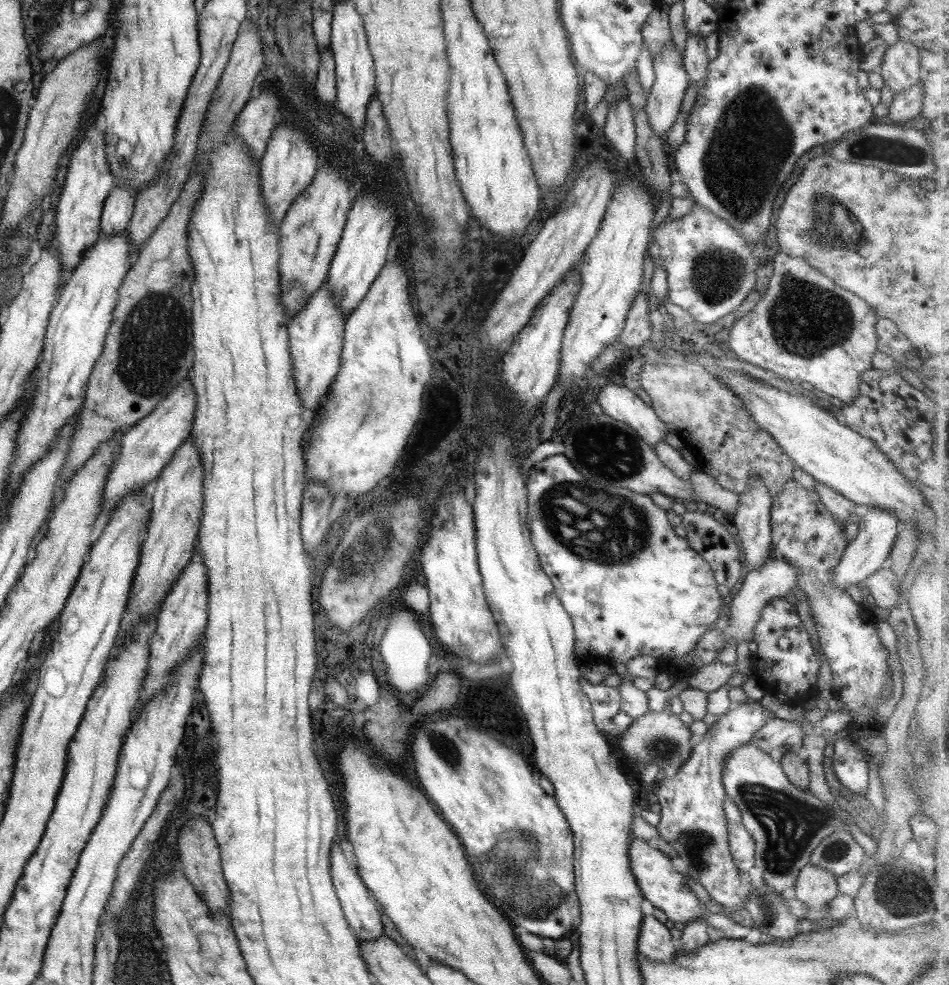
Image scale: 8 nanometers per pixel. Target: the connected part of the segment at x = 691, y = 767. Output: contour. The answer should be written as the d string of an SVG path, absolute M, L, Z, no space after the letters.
M758 701L744 702L731 707L728 712L718 717L700 738L695 739L689 758L679 766L679 770L670 775L664 775L660 782L656 784L656 796L660 806L659 822L656 826L659 836L677 853L678 864L685 868L688 878L701 884L707 891L709 898L722 906L725 912L721 914L730 916L730 912L743 908L751 882L745 872L739 872L733 864L733 858L728 850L728 832L726 828L726 818L722 809L723 798L726 794L721 783L721 768L725 762L725 756L733 750L749 742L755 730L759 730L768 712L758 704Z

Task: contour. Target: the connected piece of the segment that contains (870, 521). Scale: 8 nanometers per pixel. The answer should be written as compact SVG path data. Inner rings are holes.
M875 506L862 508L857 516L858 531L856 539L847 543L840 562L831 574L831 585L835 589L845 592L850 586L856 586L873 572L887 565L891 549L896 543L899 524L899 518L895 518L889 510L875 508Z

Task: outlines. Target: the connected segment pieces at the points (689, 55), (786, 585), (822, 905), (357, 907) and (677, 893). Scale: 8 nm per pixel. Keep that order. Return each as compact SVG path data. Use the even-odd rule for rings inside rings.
M687 34L683 44L682 62L688 82L699 89L707 77L708 58L705 52L705 38L697 38L693 34Z
M768 560L759 569L751 570L746 577L741 579L738 584L739 591L734 595L731 601L729 625L723 630L725 643L730 643L731 639L737 639L739 642L749 640L749 632L759 621L760 611L773 598L786 596L790 589L798 586L798 570L789 562L783 560Z
M813 864L799 869L795 884L794 898L805 904L806 920L821 920L827 917L827 904L838 893L836 877L831 871Z
M337 839L333 840L330 848L329 872L343 916L358 942L375 940L375 938L382 936L383 929L379 919L379 912L377 912L377 908L369 900L365 885L361 882L356 868L351 866L345 859Z
M629 836L628 856L629 869L635 877L635 883L641 891L641 895L643 895L645 901L651 903L653 908L658 908L665 913L667 924L674 922L687 924L691 920L703 917L699 901L686 885L686 879L678 872L678 866L674 861L659 850L653 850L647 842L637 840L633 836Z

